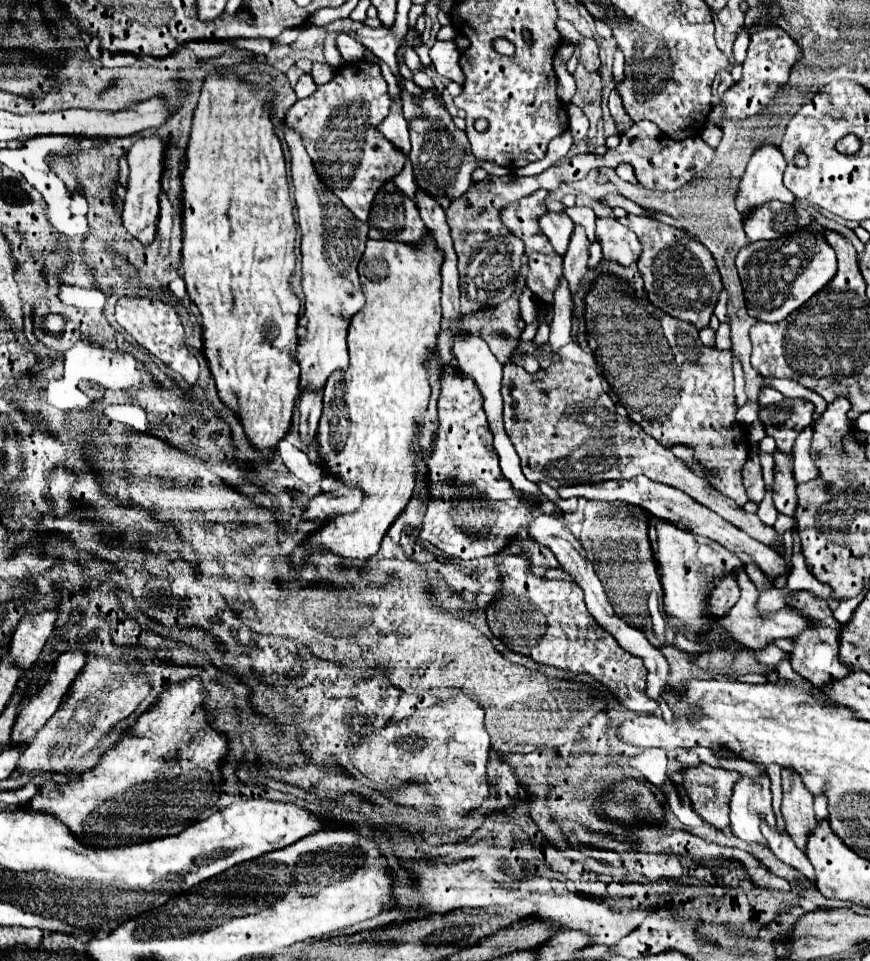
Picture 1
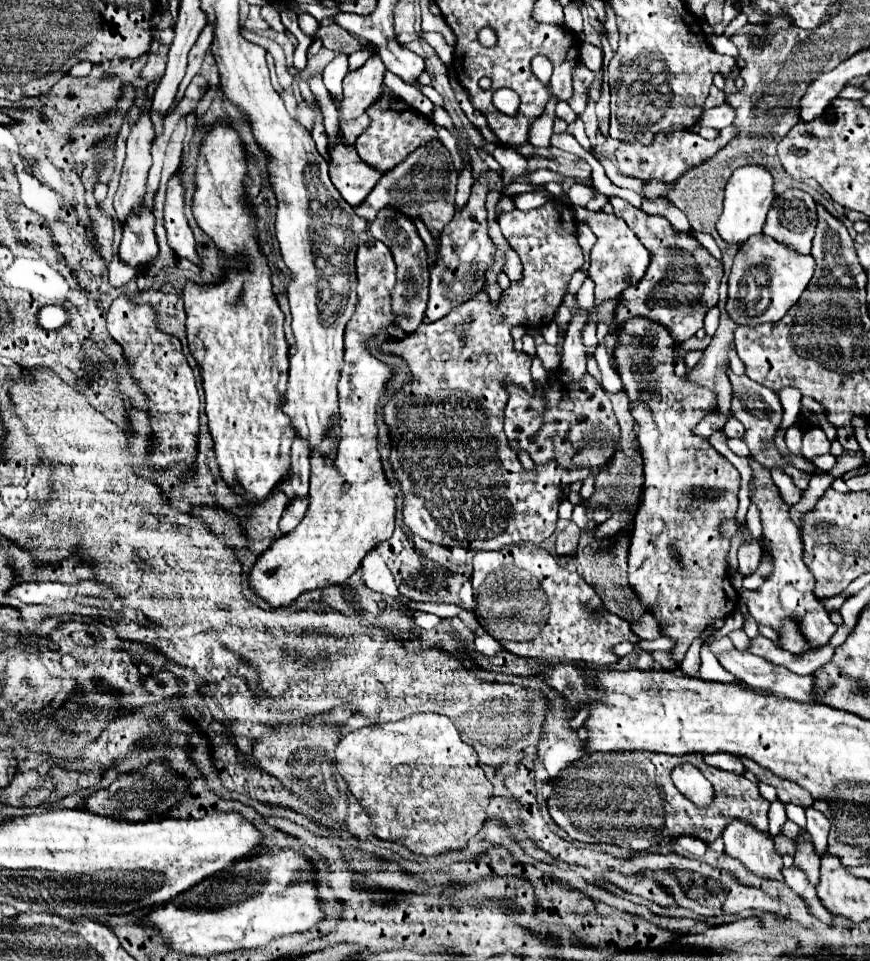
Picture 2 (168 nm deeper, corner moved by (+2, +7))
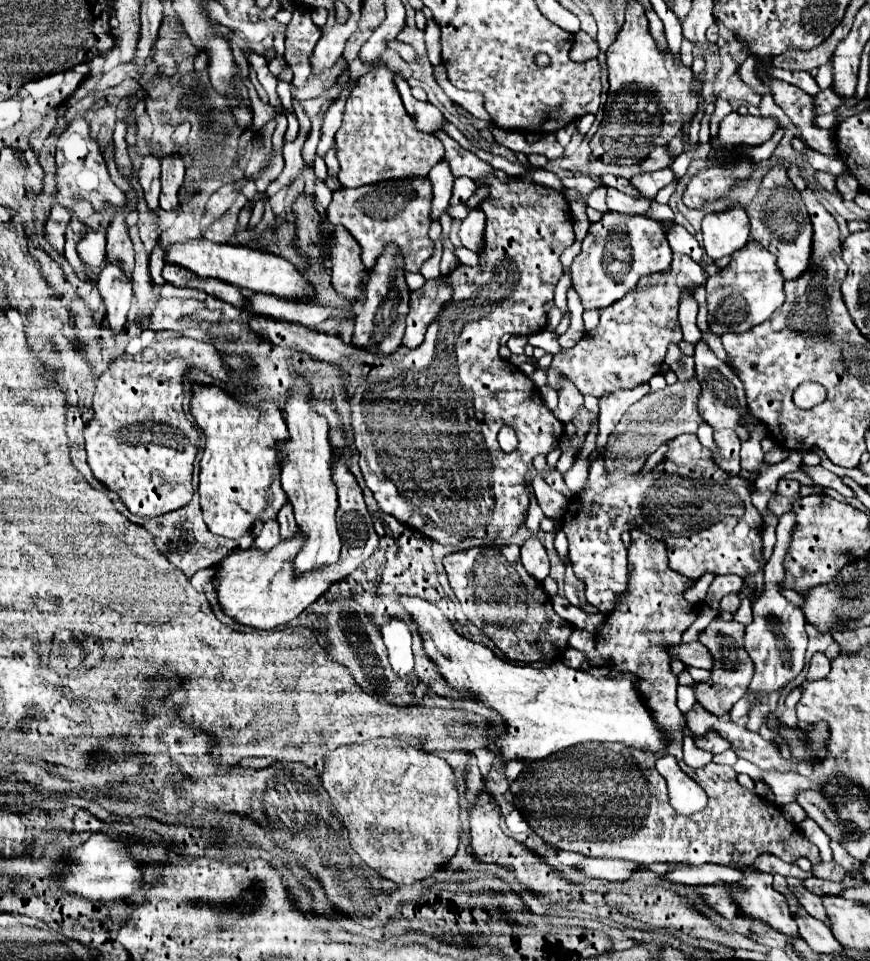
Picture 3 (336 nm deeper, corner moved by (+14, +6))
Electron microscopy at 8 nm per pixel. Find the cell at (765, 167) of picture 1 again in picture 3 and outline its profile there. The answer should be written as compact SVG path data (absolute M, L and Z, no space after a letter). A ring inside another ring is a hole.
M739 207L725 213L707 215L701 223L701 229L703 249L713 261L735 253L749 241L749 219Z

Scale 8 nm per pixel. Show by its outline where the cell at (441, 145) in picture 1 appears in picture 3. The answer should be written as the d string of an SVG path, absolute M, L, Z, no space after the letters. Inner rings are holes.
M427 179L415 181L385 181L365 185L359 189L339 189L327 207L327 217L333 225L343 225L361 245L361 259L367 271L373 271L377 257L387 245L397 245L405 261L403 269L417 273L419 267L431 257L433 241L427 237L431 219L431 183Z

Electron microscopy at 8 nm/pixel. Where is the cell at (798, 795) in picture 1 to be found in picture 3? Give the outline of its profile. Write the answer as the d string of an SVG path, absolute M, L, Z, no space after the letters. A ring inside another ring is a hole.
M789 877L787 883L789 883L789 889L793 891L793 895L799 899L799 903L807 909L807 913L809 913L811 917L817 917L817 919L821 919L825 925L831 925L831 923L829 923L829 917L827 917L827 911L825 911L825 907L823 907L821 897L817 897L817 895L813 895L813 893L809 893L807 889L803 889L801 883L799 883L799 879L795 879L795 877Z

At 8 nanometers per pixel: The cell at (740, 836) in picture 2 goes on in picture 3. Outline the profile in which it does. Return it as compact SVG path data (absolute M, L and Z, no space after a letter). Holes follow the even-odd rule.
M749 867L743 869L745 879L739 881L739 887L743 891L737 891L735 897L745 911L747 917L757 919L767 923L771 929L777 933L789 935L789 937L799 937L797 933L797 923L793 921L787 901L781 893L773 889L773 877L767 873L757 873L751 871Z

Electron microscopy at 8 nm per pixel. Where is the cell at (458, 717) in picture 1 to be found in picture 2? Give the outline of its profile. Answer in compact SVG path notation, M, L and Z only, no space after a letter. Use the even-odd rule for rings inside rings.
M413 714L405 720L383 726L365 726L349 732L337 746L337 768L345 776L349 790L373 816L371 832L383 840L405 844L425 856L441 854L449 848L465 846L485 822L485 808L493 794L493 784L479 766L479 756L461 738L453 720L441 714Z

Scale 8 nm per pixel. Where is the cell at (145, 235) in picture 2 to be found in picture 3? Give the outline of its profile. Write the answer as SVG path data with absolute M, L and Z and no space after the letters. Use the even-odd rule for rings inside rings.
M107 263L99 273L97 289L105 303L105 323L113 333L119 333L127 323L127 311L131 305L131 281L123 275L119 265Z

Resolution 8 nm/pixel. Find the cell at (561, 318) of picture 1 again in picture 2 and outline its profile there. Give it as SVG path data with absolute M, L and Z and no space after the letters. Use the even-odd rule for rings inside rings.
M543 343L536 347L536 355L541 358L547 372L554 370L559 365L559 354L557 347Z

